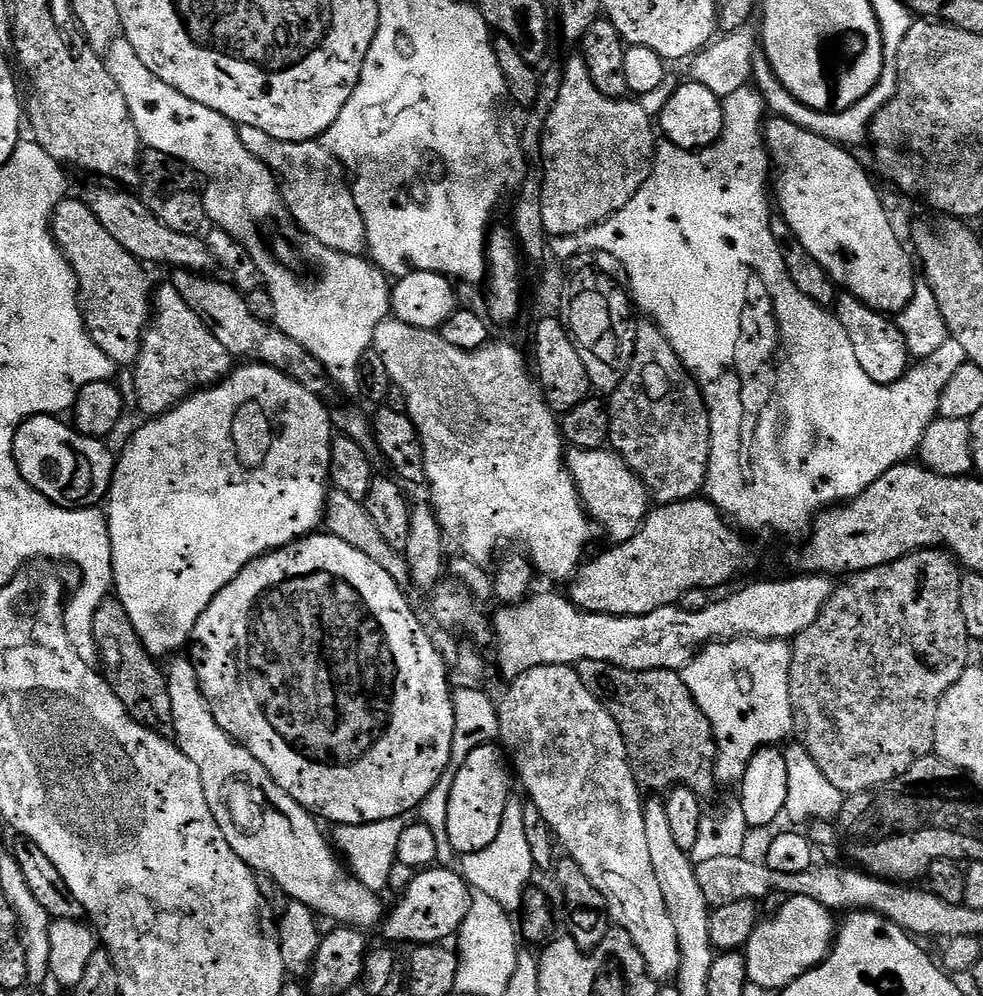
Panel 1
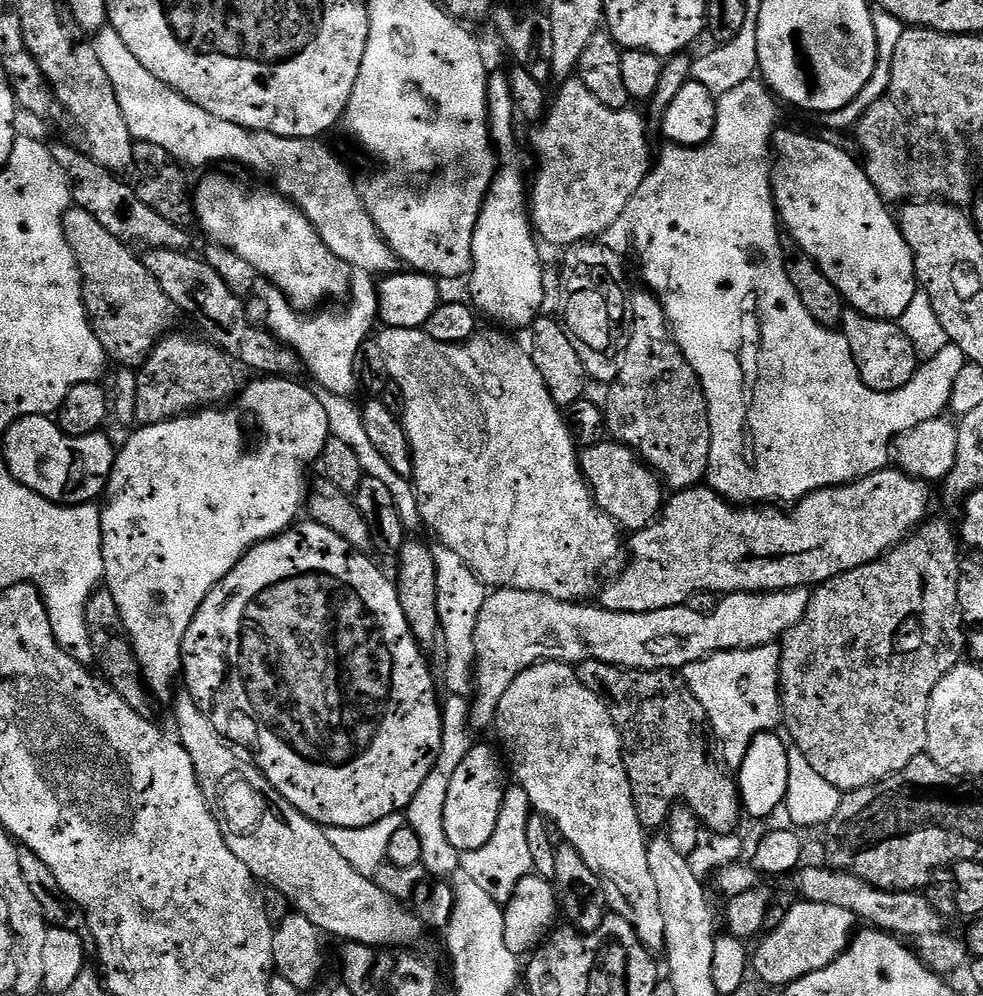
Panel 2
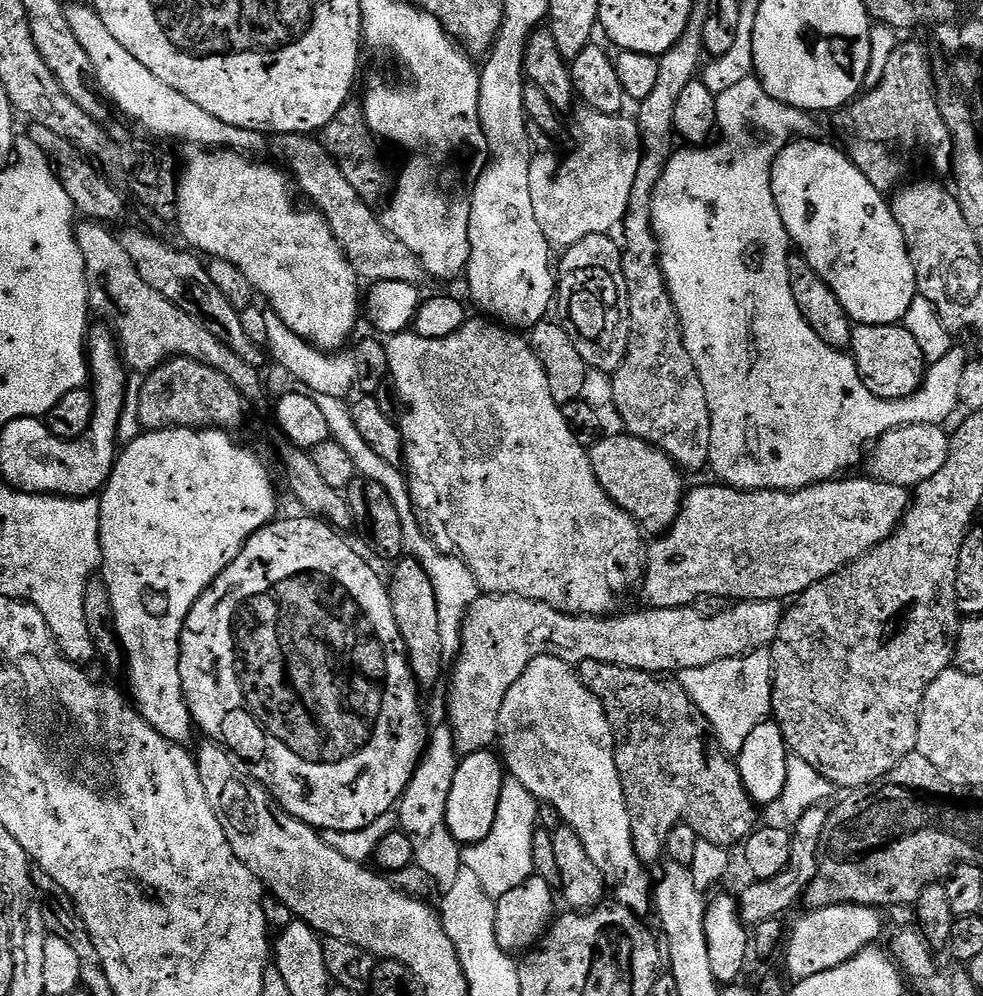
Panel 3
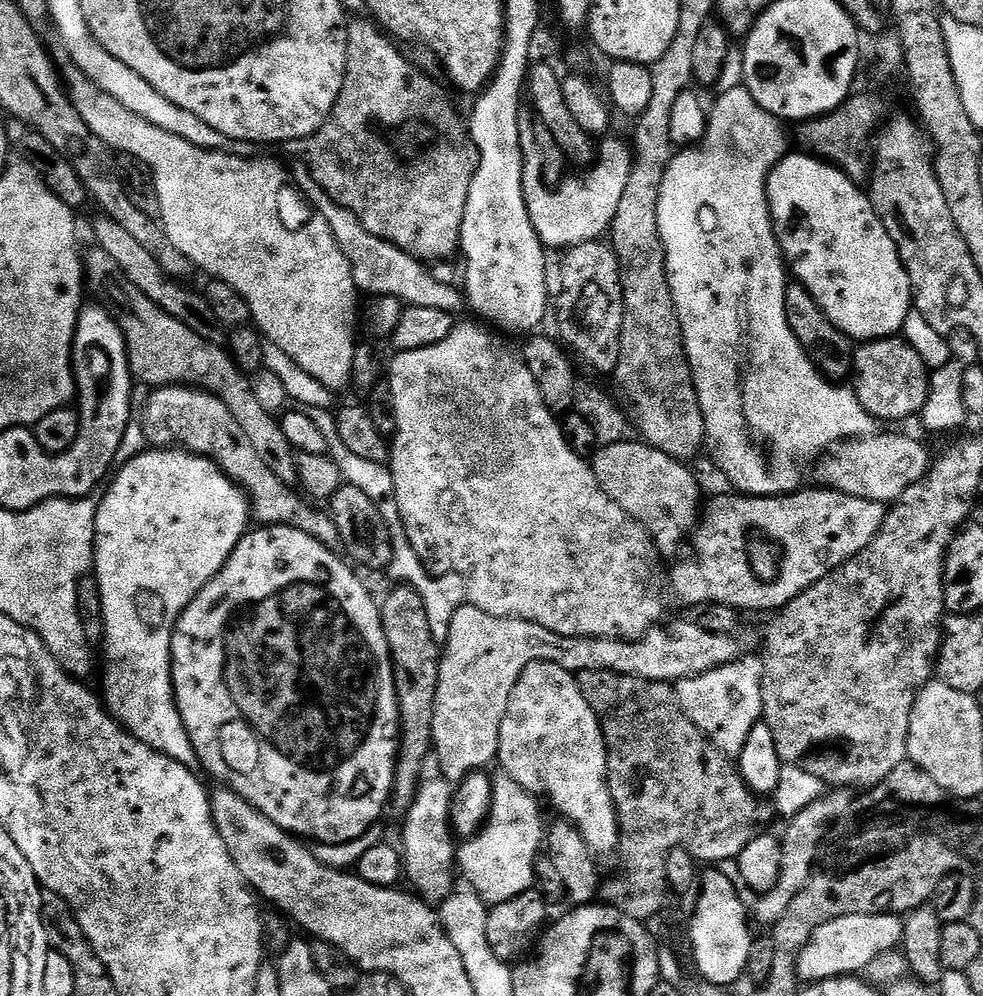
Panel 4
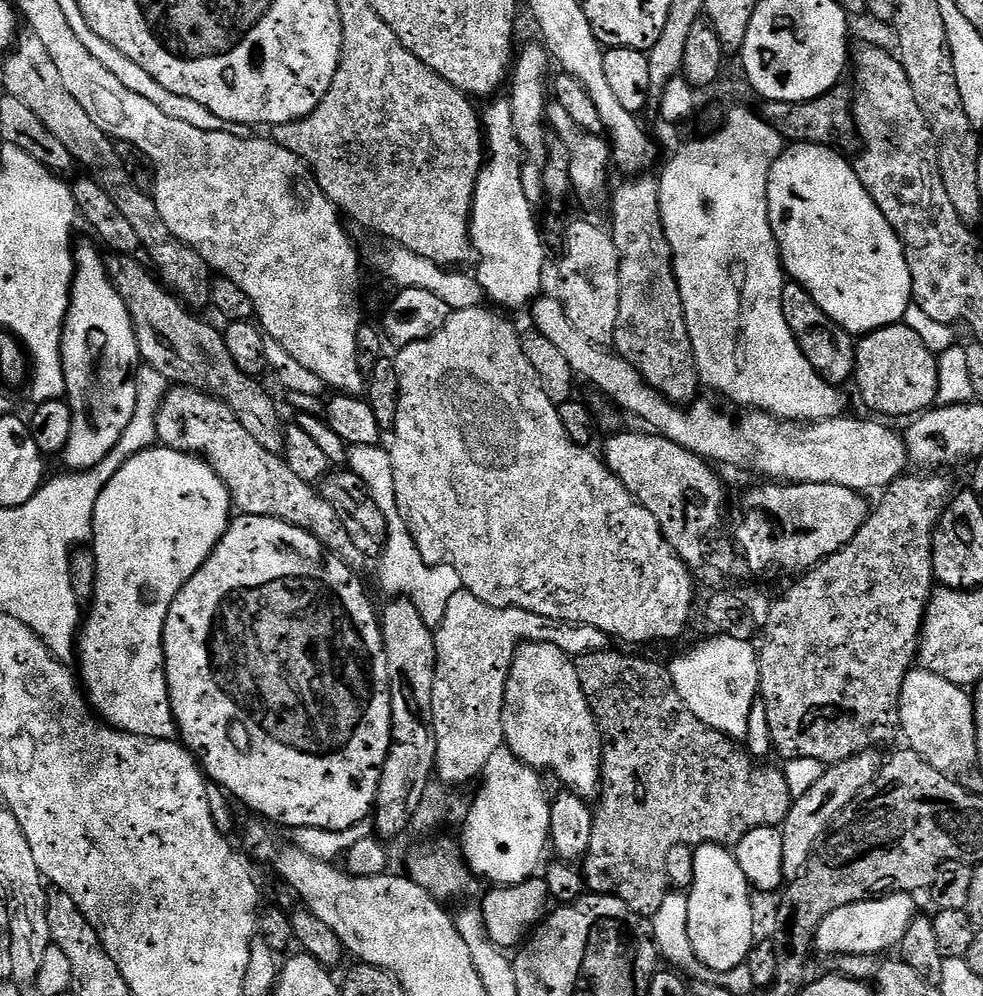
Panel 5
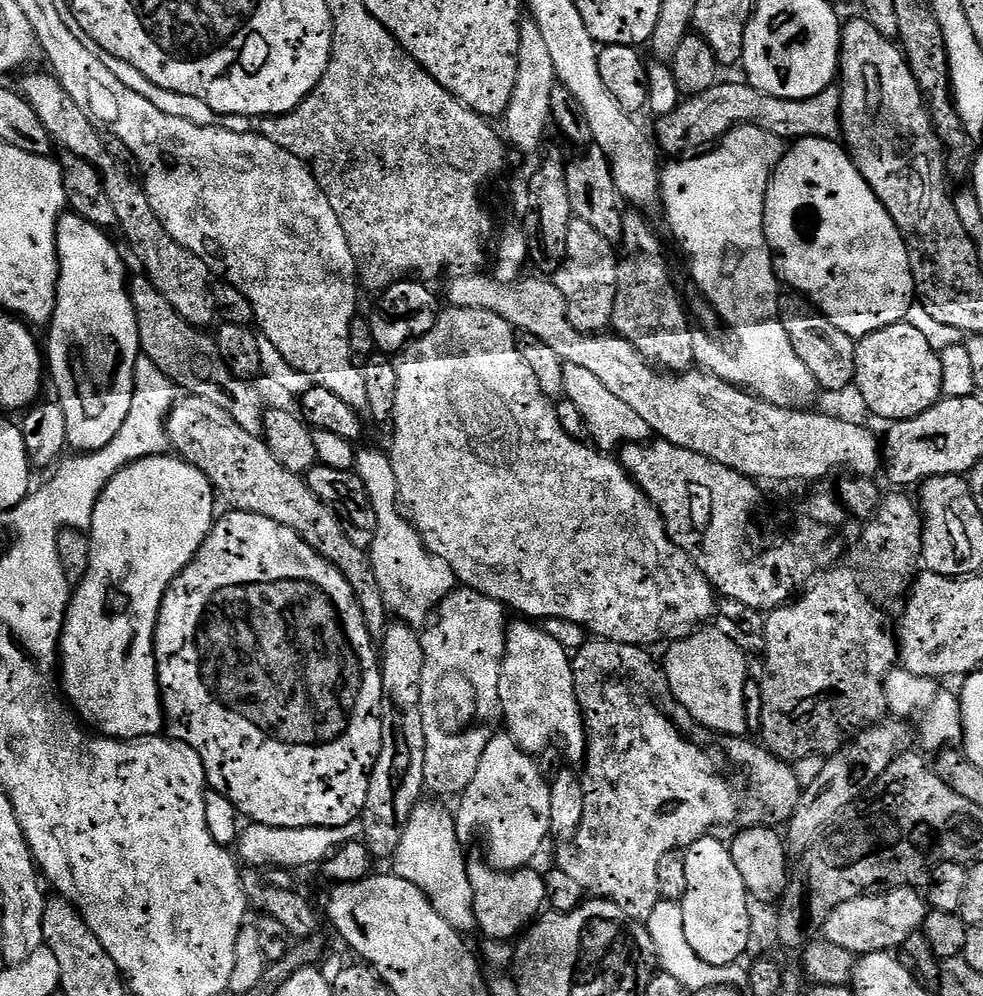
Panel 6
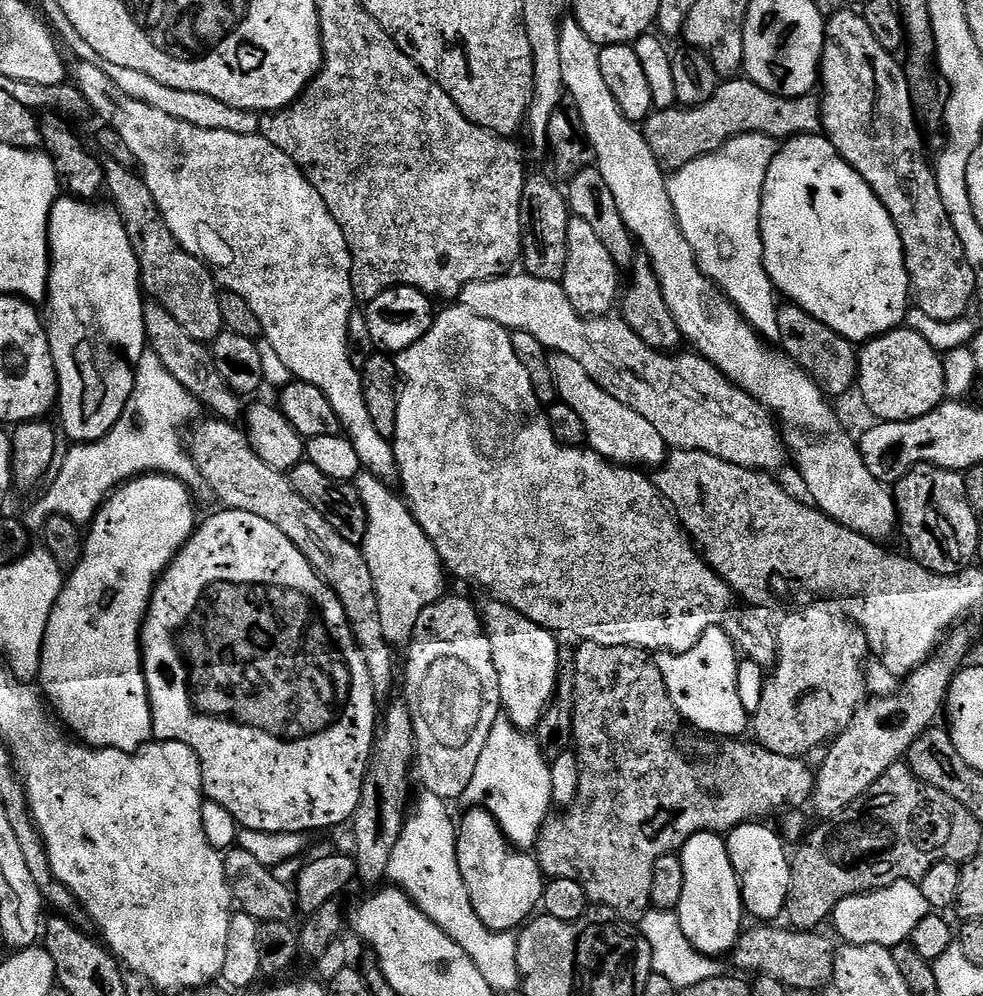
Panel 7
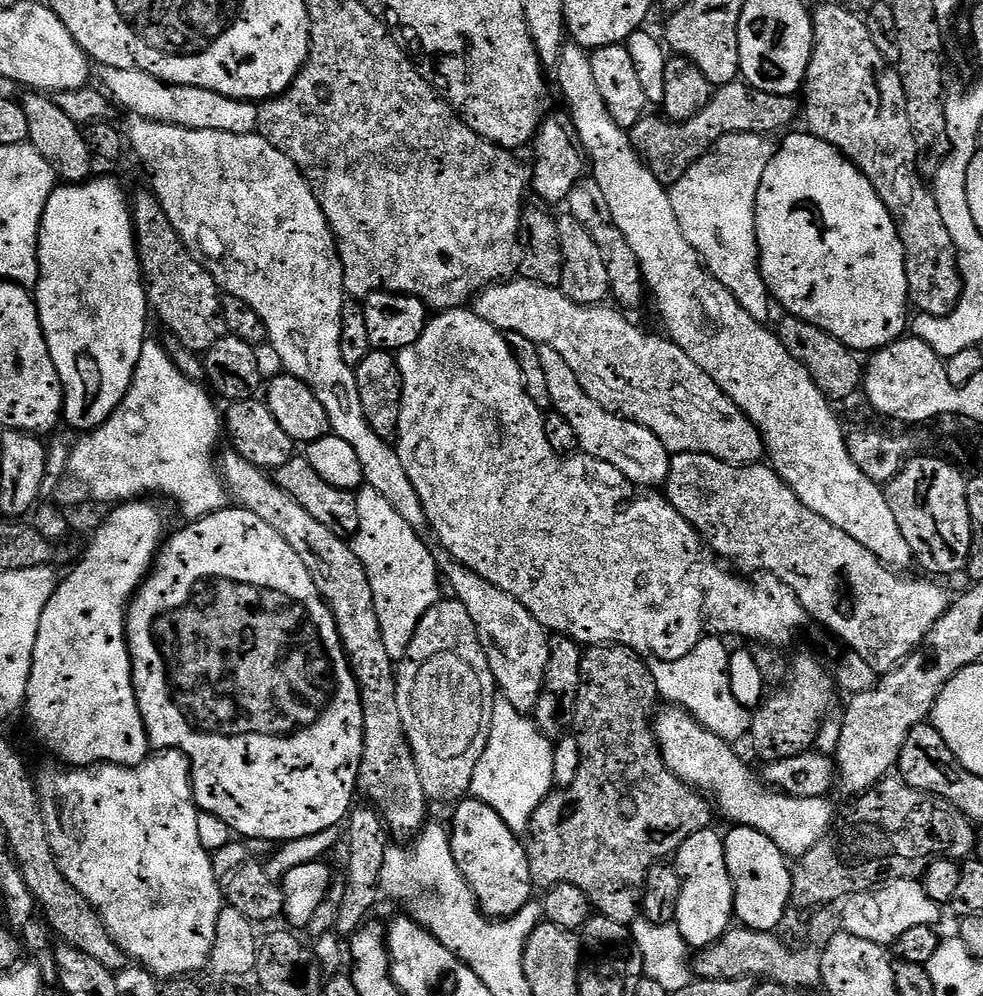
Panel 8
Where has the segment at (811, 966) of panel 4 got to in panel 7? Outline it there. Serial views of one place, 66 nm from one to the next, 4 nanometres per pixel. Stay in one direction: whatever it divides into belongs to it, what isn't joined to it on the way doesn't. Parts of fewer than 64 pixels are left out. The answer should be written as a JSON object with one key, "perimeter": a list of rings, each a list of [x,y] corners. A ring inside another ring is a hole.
{"perimeter":[[[899,880],[875,892],[864,892],[861,896],[851,896],[832,911],[830,924],[836,927],[844,944],[873,944],[893,949],[897,944],[905,943],[920,921],[929,914],[926,894],[919,883],[911,880]]]}

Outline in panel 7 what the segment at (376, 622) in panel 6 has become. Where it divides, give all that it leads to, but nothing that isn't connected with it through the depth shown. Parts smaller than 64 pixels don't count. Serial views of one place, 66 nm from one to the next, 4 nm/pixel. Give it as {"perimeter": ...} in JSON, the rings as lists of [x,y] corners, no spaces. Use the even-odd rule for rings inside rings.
{"perimeter":[[[219,418],[201,419],[190,432],[190,455],[207,487],[212,487],[225,509],[242,510],[246,514],[258,514],[266,518],[302,550],[314,570],[332,587],[334,594],[346,610],[352,632],[356,633],[356,645],[366,658],[366,666],[373,670],[388,668],[392,664],[393,645],[389,644],[382,630],[382,617],[378,614],[378,590],[374,590],[374,577],[366,566],[361,545],[346,542],[298,490],[285,473],[266,466],[248,441],[243,427]]]}

